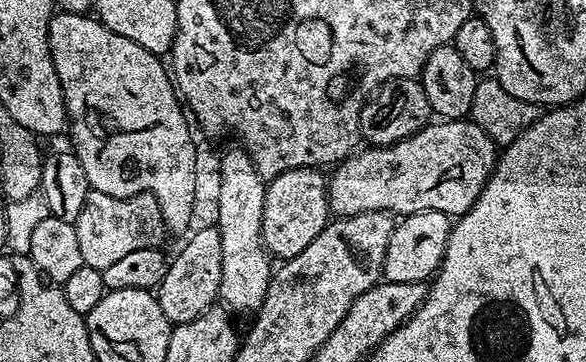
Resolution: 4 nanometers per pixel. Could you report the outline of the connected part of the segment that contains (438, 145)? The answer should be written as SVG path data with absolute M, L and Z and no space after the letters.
M448 119L432 121L422 127L413 137L397 141L391 147L371 147L356 150L330 172L327 181L327 203L331 206L331 215L342 217L385 211L395 217L421 213L437 209L452 217L464 215L477 201L481 189L489 181L495 168L497 145L477 124L467 119Z

